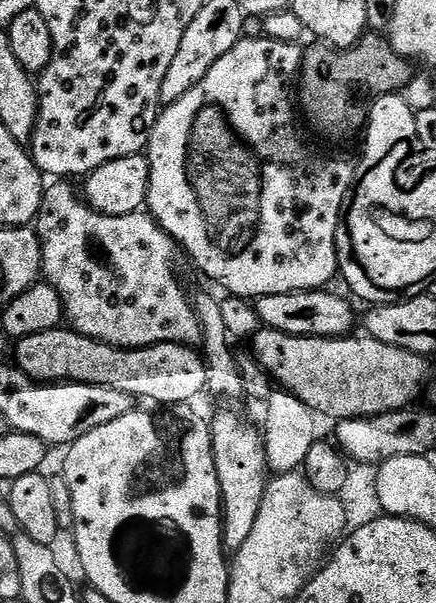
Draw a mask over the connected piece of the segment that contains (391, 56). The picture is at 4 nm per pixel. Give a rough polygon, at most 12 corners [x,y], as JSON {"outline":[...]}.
{"outline":[[390,38],[312,42],[297,99],[311,127],[347,143],[369,105],[411,82]]}

